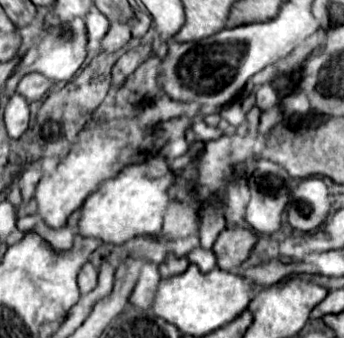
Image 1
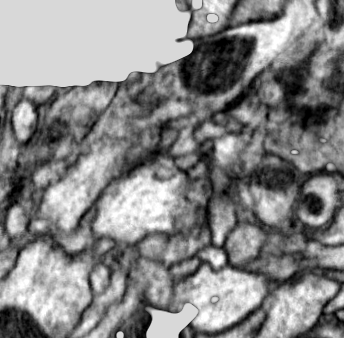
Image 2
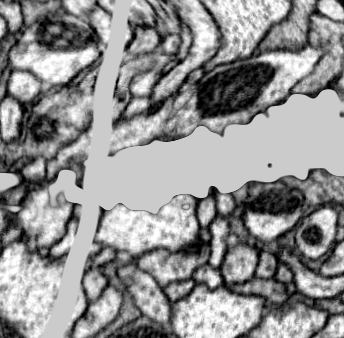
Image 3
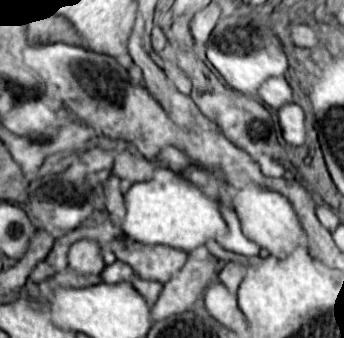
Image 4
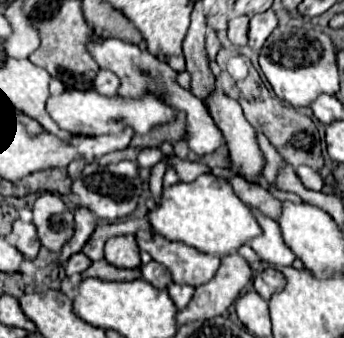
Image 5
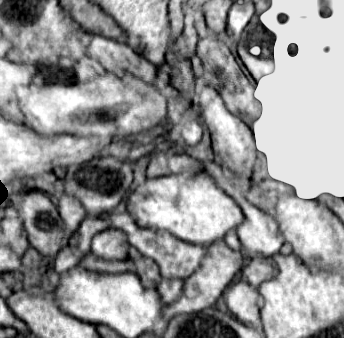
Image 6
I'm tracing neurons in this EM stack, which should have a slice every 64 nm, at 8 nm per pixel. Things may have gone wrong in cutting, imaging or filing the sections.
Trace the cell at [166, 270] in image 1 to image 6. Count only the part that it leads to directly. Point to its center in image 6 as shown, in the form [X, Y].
[168, 293]

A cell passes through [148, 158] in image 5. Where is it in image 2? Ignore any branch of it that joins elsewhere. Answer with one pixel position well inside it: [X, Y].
[228, 147]

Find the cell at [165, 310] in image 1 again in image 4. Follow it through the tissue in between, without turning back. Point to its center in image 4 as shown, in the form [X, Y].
[111, 314]

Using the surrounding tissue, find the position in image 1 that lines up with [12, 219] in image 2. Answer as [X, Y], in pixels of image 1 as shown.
[0, 215]

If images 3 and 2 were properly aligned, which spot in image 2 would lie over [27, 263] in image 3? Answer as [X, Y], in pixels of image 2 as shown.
[45, 263]

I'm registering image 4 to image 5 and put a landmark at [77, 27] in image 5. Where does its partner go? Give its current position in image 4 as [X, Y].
[23, 35]

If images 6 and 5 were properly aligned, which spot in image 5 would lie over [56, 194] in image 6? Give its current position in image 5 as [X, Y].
[72, 197]

